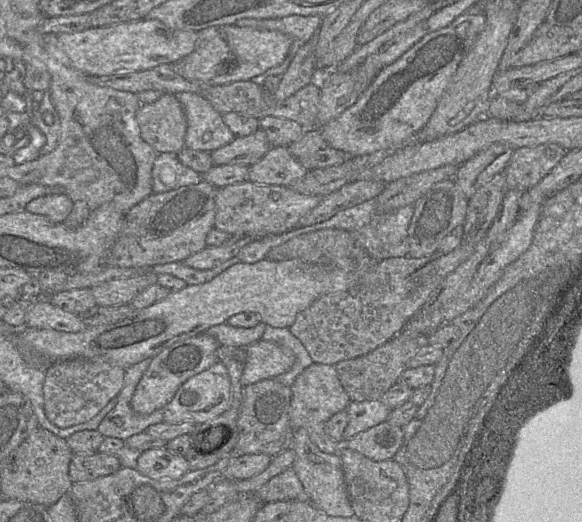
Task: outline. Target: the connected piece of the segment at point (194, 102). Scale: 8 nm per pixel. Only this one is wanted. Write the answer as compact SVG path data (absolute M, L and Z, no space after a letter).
M187 91L176 93L175 96L183 107L187 123L185 147L210 153L229 144L236 138L229 127L224 123L222 114L218 113L211 104L200 95Z

